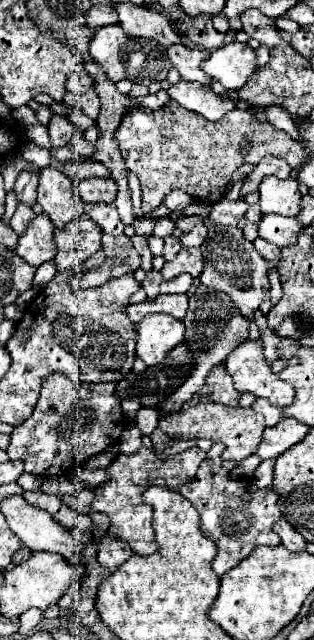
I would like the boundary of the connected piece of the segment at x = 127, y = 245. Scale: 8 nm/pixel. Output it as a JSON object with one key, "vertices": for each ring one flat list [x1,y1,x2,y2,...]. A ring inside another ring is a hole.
{"vertices":[[103,234,103,248,107,252,105,264,99,266,95,272,87,272,81,280,75,280,73,288,95,288,109,280,111,276,133,274,141,266,139,254,125,234,123,236]]}

